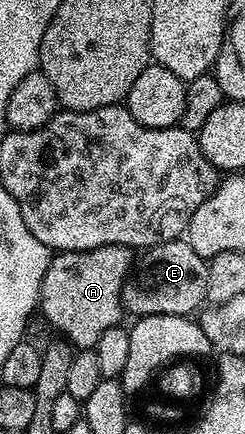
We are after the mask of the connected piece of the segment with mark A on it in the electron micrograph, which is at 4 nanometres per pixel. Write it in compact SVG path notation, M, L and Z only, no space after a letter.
M106 245L80 253L56 252L45 271L45 279L39 288L38 312L76 350L94 349L97 339L109 331L109 327L120 324L125 317L123 307L123 284L133 264L133 253L126 245Z

